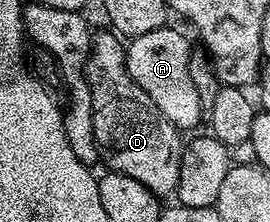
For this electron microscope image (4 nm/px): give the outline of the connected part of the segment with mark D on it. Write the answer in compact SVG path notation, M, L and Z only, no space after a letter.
M111 29L97 33L92 39L92 51L84 65L84 79L90 88L94 108L94 140L100 149L103 165L109 171L138 180L157 196L175 195L178 188L178 168L182 153L181 131L138 88L130 76L126 61L126 46Z

